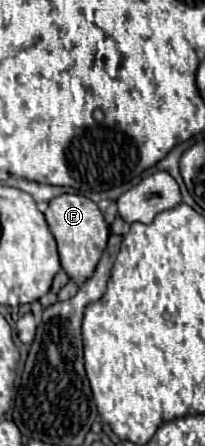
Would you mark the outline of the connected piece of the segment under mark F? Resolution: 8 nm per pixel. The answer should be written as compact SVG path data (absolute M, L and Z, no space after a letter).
M62 194L62 196L56 196L48 204L48 210L44 216L46 216L46 222L50 226L52 236L58 242L58 254L60 254L62 270L78 286L84 284L94 274L94 268L102 256L102 250L106 248L106 242L108 242L108 224L104 222L102 212L86 196Z

